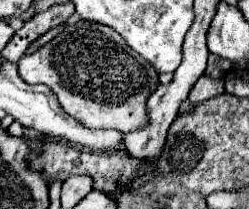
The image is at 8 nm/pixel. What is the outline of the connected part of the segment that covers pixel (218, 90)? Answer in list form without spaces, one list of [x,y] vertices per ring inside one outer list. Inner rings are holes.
[[[202,75],[192,87],[188,99],[191,104],[198,104],[224,92],[225,82],[223,79],[212,79]]]

